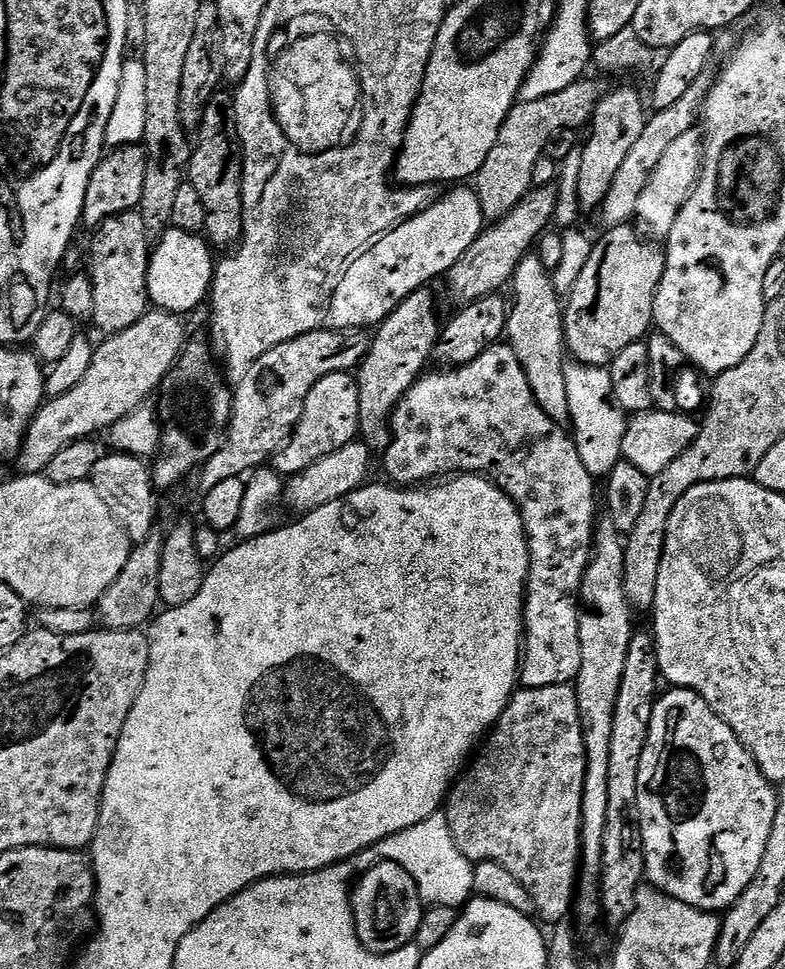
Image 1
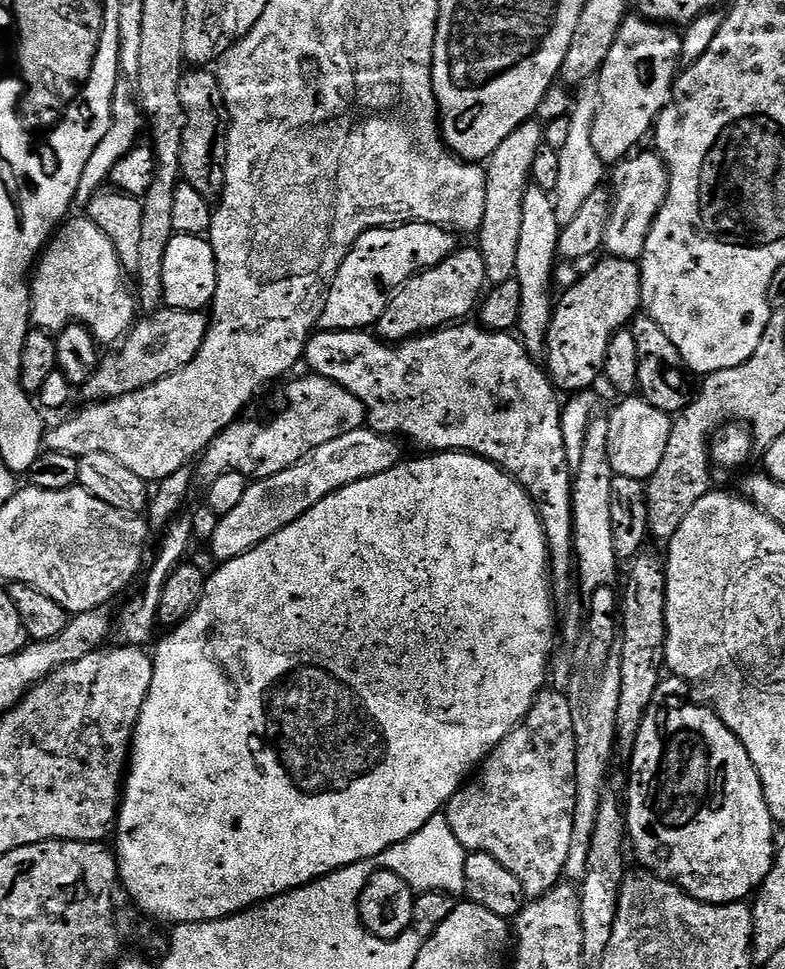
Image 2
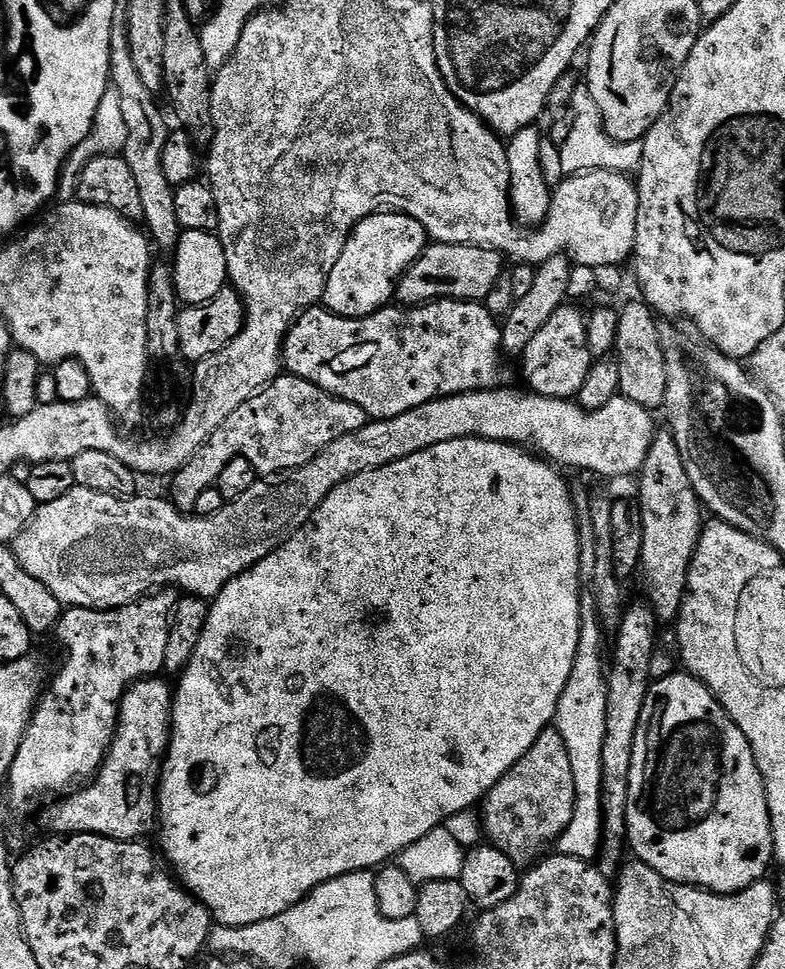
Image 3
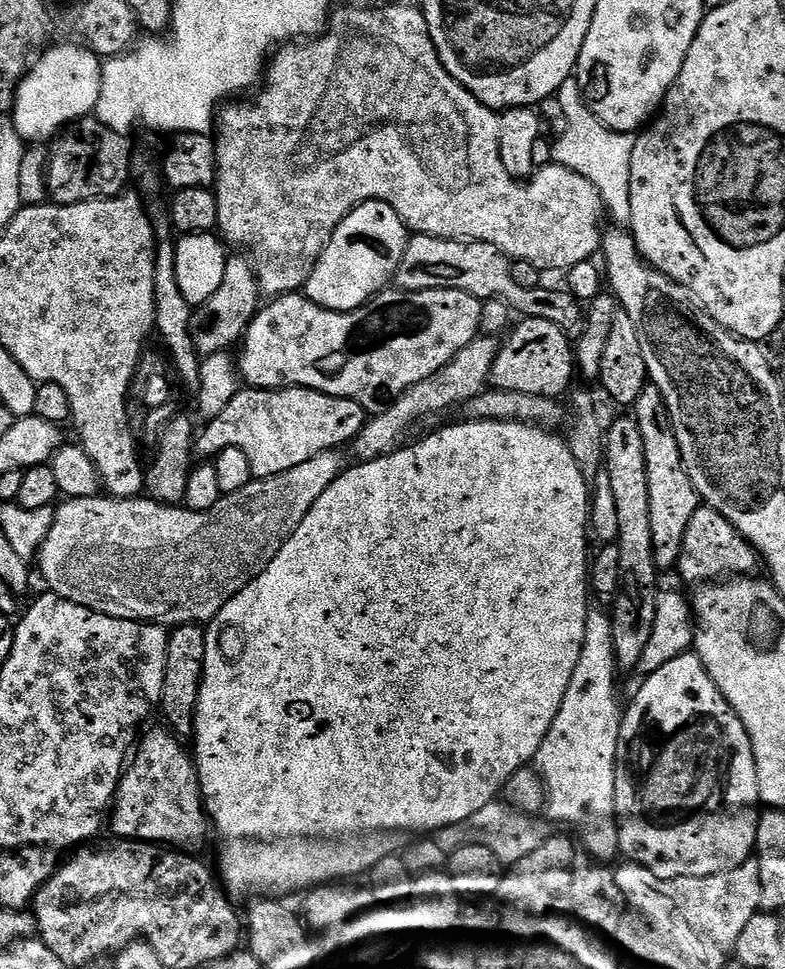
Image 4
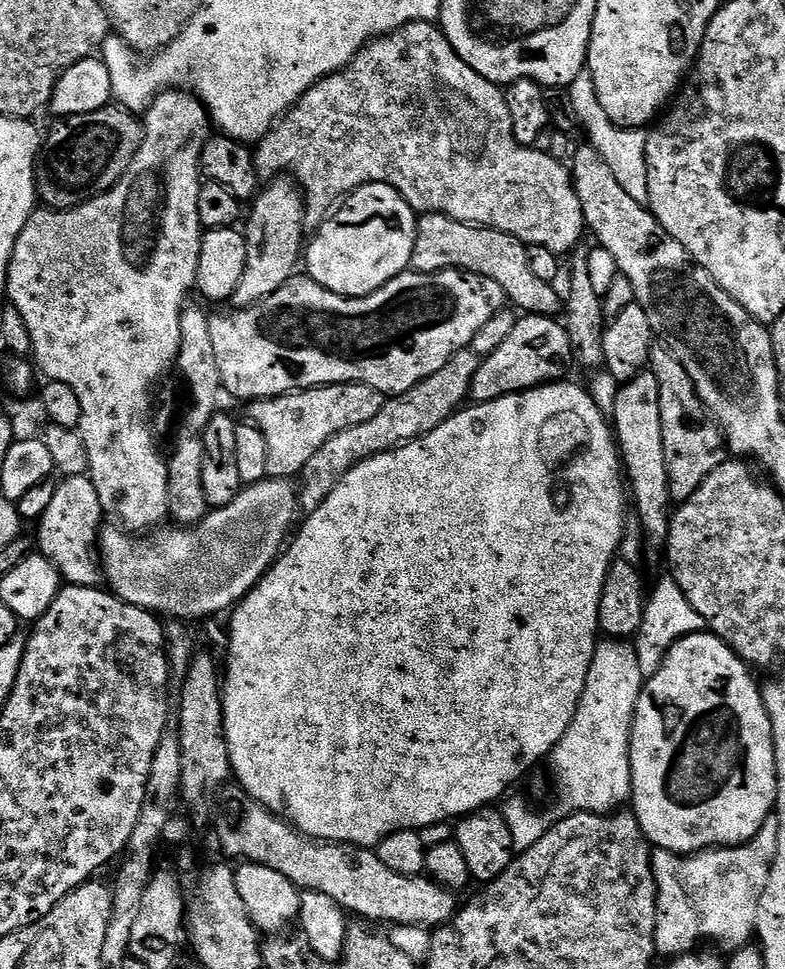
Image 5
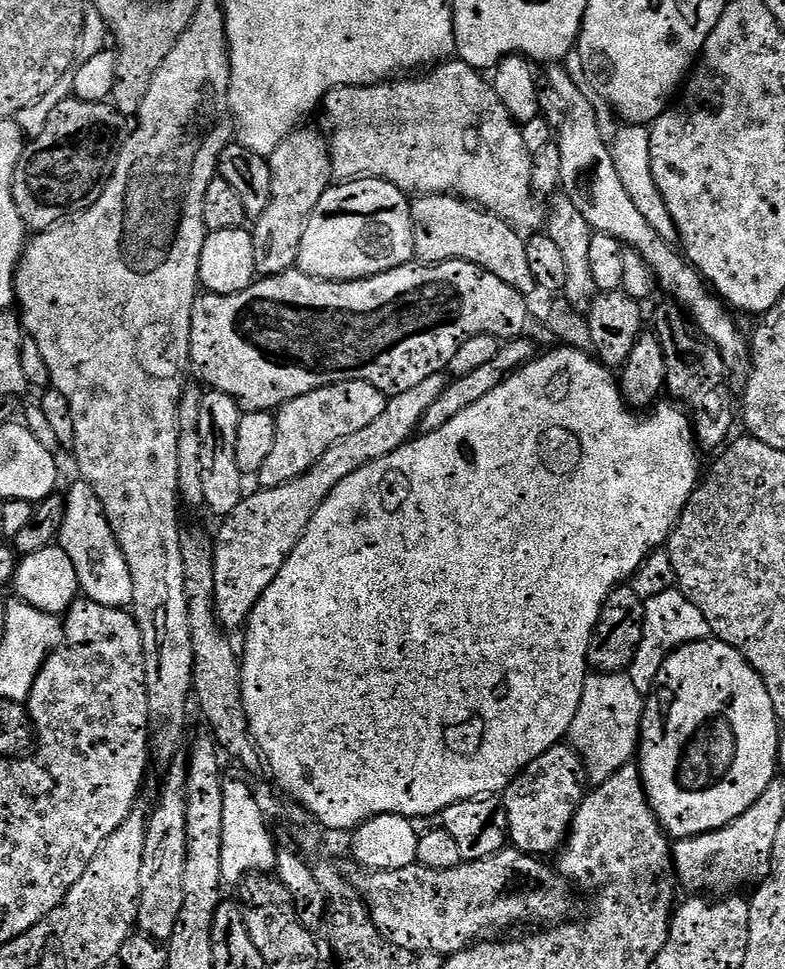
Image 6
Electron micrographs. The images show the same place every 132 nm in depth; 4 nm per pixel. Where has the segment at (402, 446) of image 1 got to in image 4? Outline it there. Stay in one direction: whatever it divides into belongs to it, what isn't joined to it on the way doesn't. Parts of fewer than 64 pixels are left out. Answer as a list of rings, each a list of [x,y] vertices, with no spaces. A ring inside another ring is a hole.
[[[399,286],[380,292],[377,296],[372,297],[368,303],[363,304],[361,308],[356,308],[352,312],[335,312],[329,308],[324,308],[320,304],[315,304],[304,294],[278,296],[268,303],[265,303],[260,311],[257,312],[252,320],[252,325],[248,327],[248,331],[244,334],[242,341],[244,353],[238,356],[238,366],[242,371],[243,383],[254,388],[313,388],[331,396],[357,400],[359,404],[364,405],[365,409],[368,410],[376,410],[381,406],[387,405],[406,390],[418,386],[418,382],[422,382],[425,378],[430,378],[430,374],[438,374],[438,370],[442,370],[442,366],[446,366],[451,362],[454,354],[458,354],[458,350],[462,350],[462,346],[470,346],[470,342],[481,335],[480,323],[482,322],[482,312],[485,305],[485,301],[479,300],[474,294],[463,292],[457,288],[427,288],[417,292],[406,292]]]

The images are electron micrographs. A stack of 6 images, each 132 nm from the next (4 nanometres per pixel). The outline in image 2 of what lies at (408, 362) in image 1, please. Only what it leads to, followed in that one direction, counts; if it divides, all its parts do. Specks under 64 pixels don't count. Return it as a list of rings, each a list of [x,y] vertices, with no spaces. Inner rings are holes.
[[[479,247],[463,248],[438,262],[438,266],[410,277],[401,288],[393,291],[382,318],[374,325],[381,340],[411,340],[414,336],[434,332],[437,328],[447,328],[457,322],[467,321],[471,317],[468,315],[477,311],[488,284],[486,262]]]

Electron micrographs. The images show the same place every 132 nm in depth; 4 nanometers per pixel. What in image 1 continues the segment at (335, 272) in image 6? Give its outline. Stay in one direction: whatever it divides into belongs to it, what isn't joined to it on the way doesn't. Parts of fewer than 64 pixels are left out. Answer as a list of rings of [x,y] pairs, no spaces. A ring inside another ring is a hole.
[[[456,186],[445,192],[448,193],[441,200],[440,197],[433,199],[426,210],[385,232],[348,265],[327,306],[327,327],[338,332],[354,328],[375,329],[400,303],[410,298],[410,294],[431,285],[431,280],[439,276],[440,279],[447,277],[458,258],[474,246],[486,227],[486,221],[471,187]]]

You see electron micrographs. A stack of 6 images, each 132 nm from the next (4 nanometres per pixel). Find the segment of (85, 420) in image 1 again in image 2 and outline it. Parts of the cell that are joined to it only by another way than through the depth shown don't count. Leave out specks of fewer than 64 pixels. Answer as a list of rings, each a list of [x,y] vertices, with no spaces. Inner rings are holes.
[[[167,306],[137,319],[119,347],[112,350],[117,352],[110,353],[108,357],[105,355],[99,361],[96,371],[84,383],[83,399],[88,402],[113,400],[139,388],[157,384],[170,374],[181,372],[195,358],[198,350],[202,350],[209,323],[209,317],[204,312],[187,312]]]

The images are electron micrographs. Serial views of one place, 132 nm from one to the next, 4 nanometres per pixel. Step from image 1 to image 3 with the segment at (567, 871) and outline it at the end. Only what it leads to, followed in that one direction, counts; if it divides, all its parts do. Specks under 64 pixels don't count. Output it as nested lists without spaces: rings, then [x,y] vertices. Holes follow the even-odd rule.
[[[549,726],[484,797],[483,835],[511,860],[535,861],[545,851],[543,848],[547,844],[549,847],[564,832],[572,817],[575,801],[576,791],[566,748],[555,727]]]

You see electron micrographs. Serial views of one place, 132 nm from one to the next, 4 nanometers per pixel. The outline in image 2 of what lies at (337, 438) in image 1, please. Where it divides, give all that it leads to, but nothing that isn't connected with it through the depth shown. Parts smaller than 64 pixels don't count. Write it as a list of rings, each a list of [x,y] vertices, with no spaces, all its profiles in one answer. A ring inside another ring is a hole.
[[[307,375],[287,381],[284,409],[268,425],[260,420],[240,418],[222,430],[199,457],[194,468],[195,479],[207,486],[222,478],[222,474],[234,471],[252,480],[265,480],[304,460],[318,450],[318,446],[326,446],[326,442],[334,442],[334,438],[342,438],[342,434],[350,434],[350,430],[365,427],[368,412],[350,390],[321,376]]]

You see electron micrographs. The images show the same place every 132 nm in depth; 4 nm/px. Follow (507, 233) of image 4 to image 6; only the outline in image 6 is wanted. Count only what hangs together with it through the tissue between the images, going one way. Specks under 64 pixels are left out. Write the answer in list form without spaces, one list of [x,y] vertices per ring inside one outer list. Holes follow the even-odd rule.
[[[453,58],[447,62],[441,62],[431,70],[423,74],[413,75],[411,78],[392,78],[387,82],[378,84],[366,84],[363,88],[336,88],[326,93],[322,101],[322,112],[328,119],[328,157],[332,160],[332,175],[337,181],[347,182],[349,180],[385,180],[399,188],[405,194],[416,196],[443,196],[451,194],[475,204],[477,208],[485,208],[487,212],[493,212],[495,216],[501,216],[517,230],[540,230],[546,224],[546,208],[539,204],[537,193],[532,186],[532,155],[523,141],[521,125],[513,120],[511,114],[502,106],[498,94],[492,89],[487,79],[483,80],[477,69],[465,64],[459,58]]]

